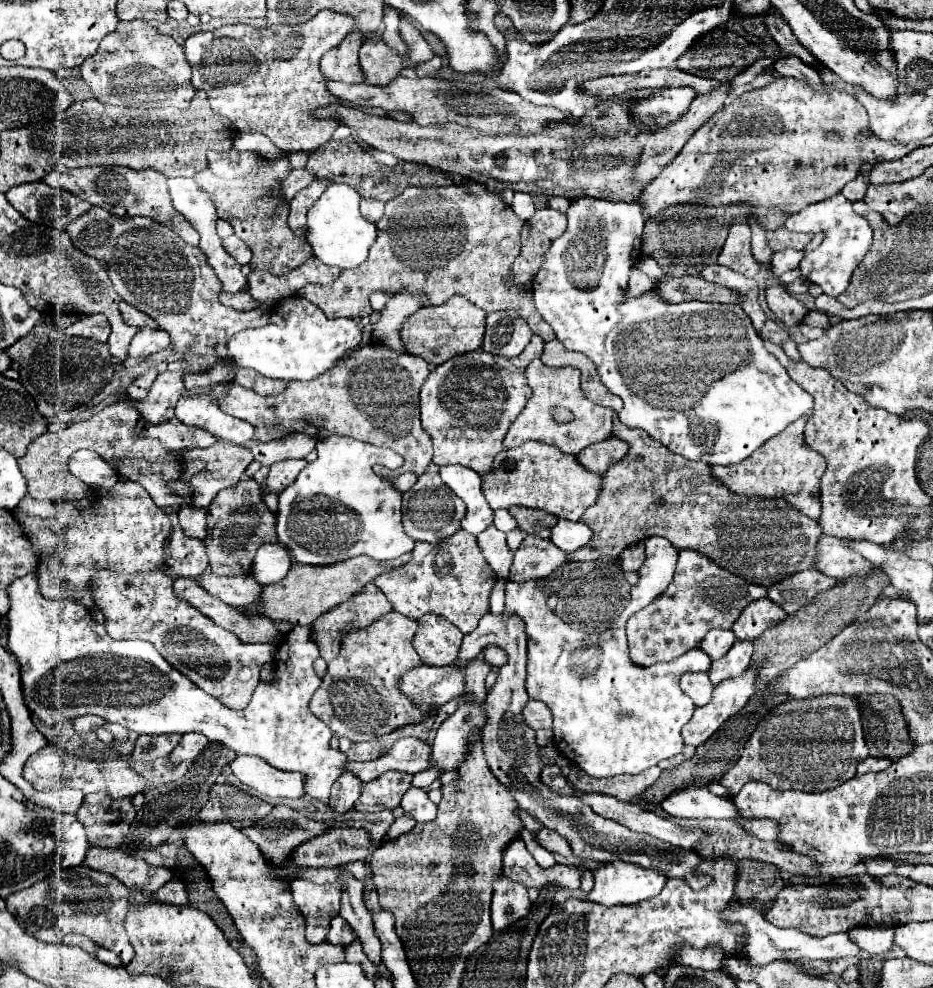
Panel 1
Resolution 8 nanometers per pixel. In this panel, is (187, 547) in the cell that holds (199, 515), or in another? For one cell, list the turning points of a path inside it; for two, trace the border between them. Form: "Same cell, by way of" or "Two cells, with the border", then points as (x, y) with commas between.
Two cells, with the border (177, 509), (180, 526), (184, 529), (184, 532), (188, 536), (191, 536), (192, 538), (199, 538), (200, 540), (204, 541)

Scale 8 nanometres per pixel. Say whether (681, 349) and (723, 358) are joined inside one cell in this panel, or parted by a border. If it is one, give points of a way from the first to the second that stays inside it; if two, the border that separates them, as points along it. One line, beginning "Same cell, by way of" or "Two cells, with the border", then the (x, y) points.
Same cell, by way of (702, 357)

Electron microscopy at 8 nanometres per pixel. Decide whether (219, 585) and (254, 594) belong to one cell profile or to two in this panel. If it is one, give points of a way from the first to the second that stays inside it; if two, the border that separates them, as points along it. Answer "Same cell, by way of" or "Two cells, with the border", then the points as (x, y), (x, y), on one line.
Same cell, by way of (238, 599)

